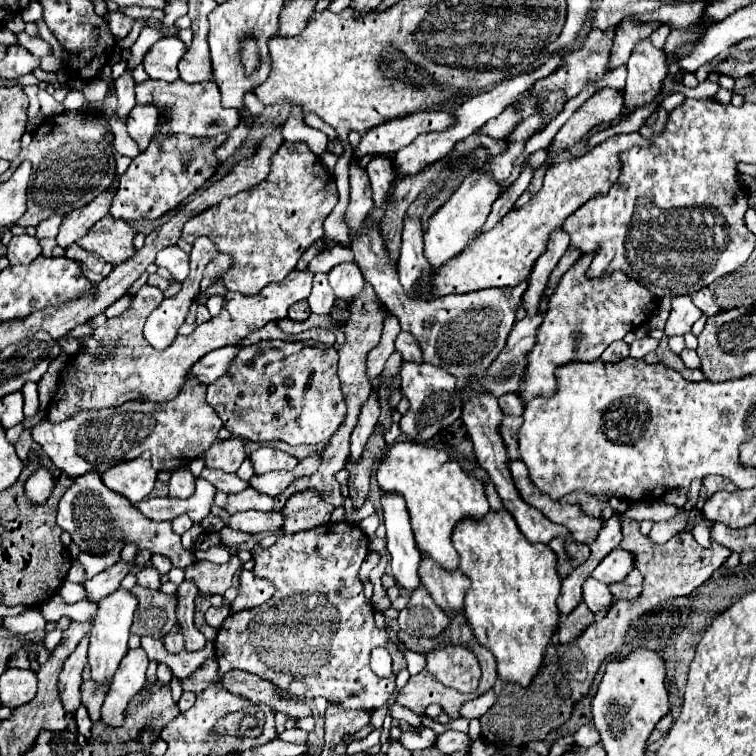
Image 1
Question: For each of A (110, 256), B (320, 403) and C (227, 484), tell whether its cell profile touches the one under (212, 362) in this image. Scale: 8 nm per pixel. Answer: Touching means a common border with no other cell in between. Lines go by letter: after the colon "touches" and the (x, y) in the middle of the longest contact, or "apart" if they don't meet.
A: apart
B: touches (227, 370)
C: apart

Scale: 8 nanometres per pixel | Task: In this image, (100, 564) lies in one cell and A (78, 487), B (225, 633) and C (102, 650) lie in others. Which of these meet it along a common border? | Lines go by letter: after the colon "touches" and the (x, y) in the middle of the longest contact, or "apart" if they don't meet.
A: touches (105, 552)
B: apart
C: apart

